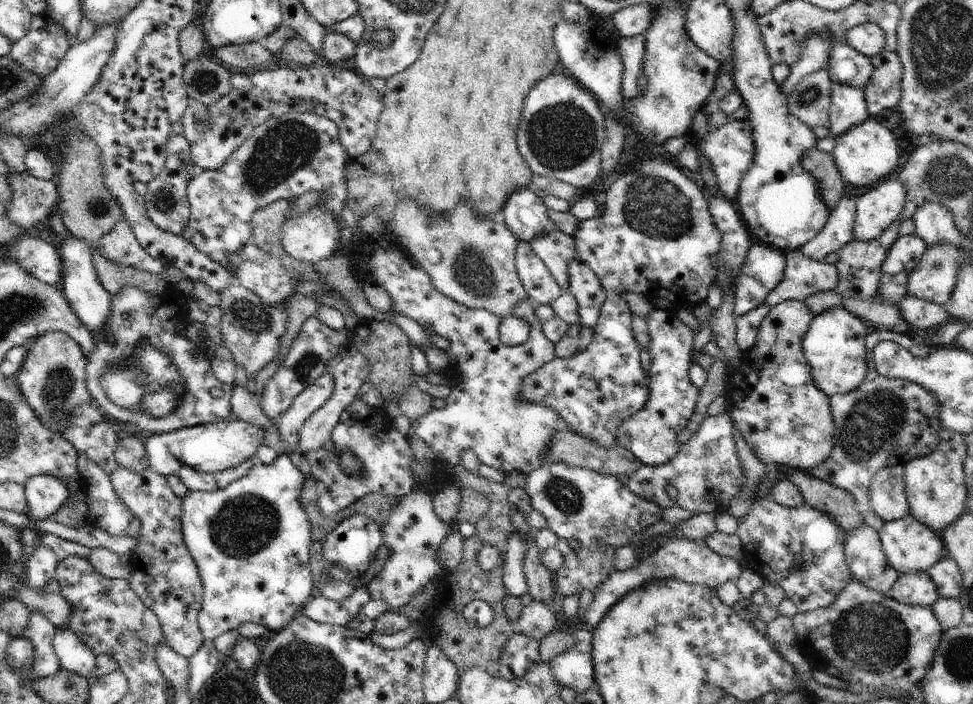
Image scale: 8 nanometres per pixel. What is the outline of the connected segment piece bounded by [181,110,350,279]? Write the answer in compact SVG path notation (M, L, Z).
M296 110L276 118L270 117L253 130L220 168L204 171L189 182L187 197L191 215L181 235L192 242L201 253L225 266L236 279L229 258L246 243L250 243L251 218L258 209L278 199L293 201L304 193L314 191L319 194L320 206L323 206L325 211L337 215L338 219L342 218L348 194L345 168L349 159L350 156L339 139L338 125L333 120L316 113L298 113Z

